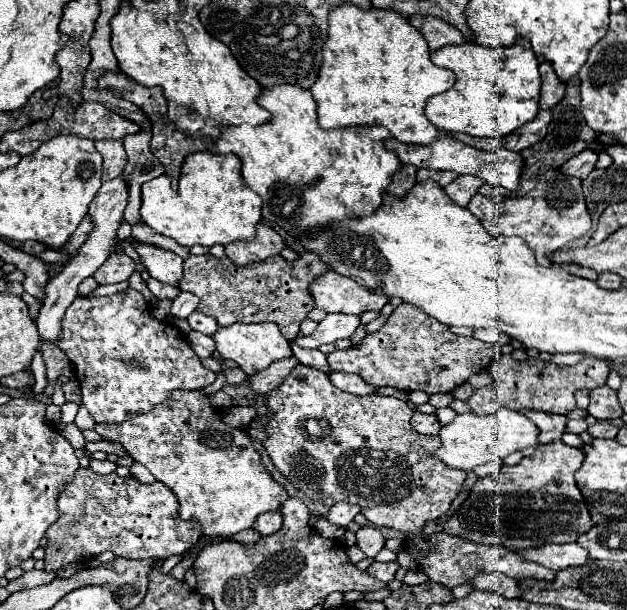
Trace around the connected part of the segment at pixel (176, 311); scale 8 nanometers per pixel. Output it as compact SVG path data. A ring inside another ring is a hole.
M179 293L175 299L173 299L173 305L171 305L171 315L173 317L181 317L181 319L187 319L199 305L199 299L193 295L193 293Z

